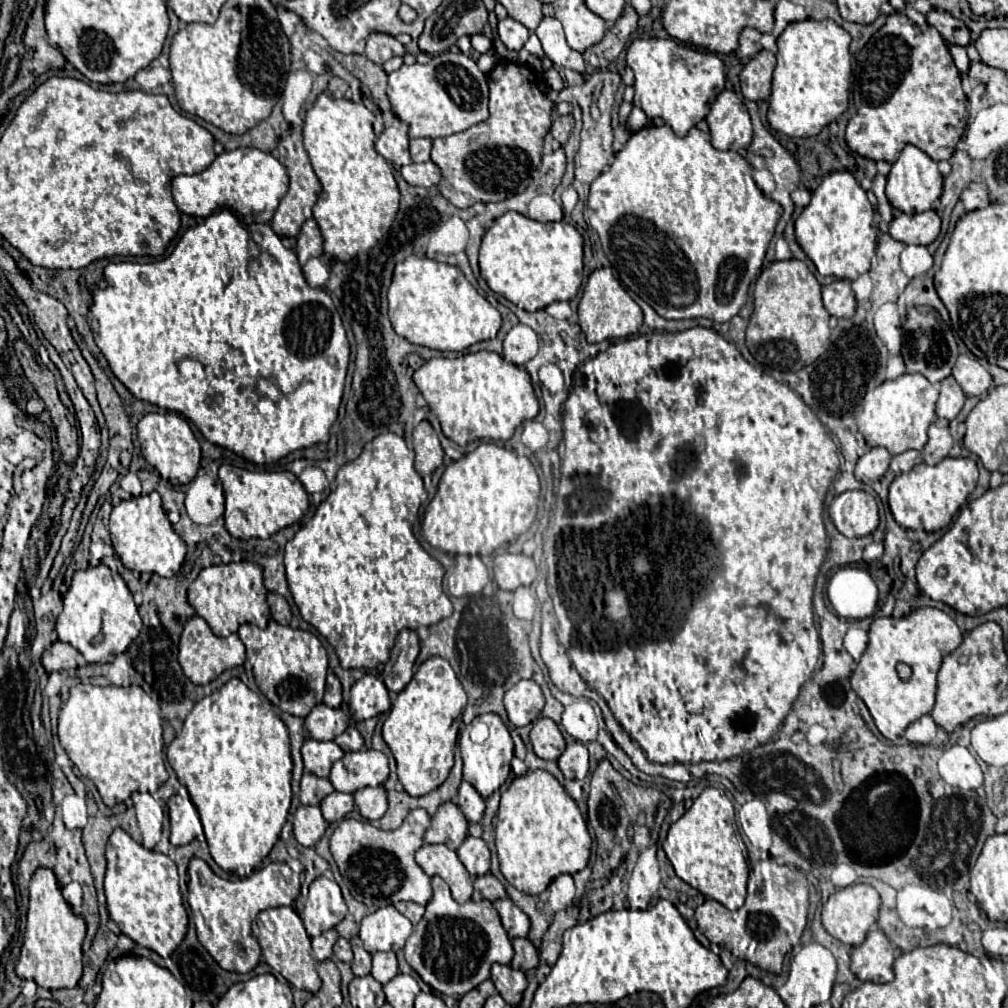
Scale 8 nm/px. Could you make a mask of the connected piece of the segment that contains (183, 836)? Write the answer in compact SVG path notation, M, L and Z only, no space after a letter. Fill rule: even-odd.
M180 789L168 799L168 817L172 845L188 845L190 841L202 837L202 823L186 789Z

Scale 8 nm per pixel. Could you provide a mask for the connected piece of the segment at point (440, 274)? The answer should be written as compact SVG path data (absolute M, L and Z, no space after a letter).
M410 255L396 265L388 301L394 331L414 345L436 351L464 351L478 341L496 337L502 323L498 309L468 283L458 267L418 255Z

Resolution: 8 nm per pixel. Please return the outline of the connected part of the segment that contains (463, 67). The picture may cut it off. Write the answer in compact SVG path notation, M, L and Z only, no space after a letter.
M446 51L426 65L402 65L388 75L386 91L396 117L408 125L408 137L446 137L488 119L488 79L464 53Z

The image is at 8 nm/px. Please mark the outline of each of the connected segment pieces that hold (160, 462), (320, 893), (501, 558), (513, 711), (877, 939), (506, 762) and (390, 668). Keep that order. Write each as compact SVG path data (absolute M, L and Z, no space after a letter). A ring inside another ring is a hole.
M174 411L148 413L138 423L138 443L142 457L158 469L162 479L170 481L174 487L188 485L200 467L200 443L196 441L188 421Z
M318 877L310 883L310 895L302 911L302 921L310 937L318 937L324 931L336 927L346 917L346 913L346 903L334 879Z
M522 553L496 555L492 571L494 571L494 581L502 591L514 591L522 585L530 585L538 573L534 559Z
M518 681L504 697L504 707L508 711L508 719L516 727L524 727L540 717L544 707L544 695L536 681Z
M874 929L868 933L866 941L852 951L852 971L860 981L886 983L894 979L894 947L890 939Z
M486 713L478 715L478 719L464 727L460 735L460 753L464 761L464 779L472 783L474 789L486 799L506 781L510 773L510 761L514 755L514 743L504 721L494 713Z
M410 629L400 631L382 673L388 691L398 693L408 685L408 681L412 679L412 667L418 657L418 651L420 651L420 641L416 631L410 631Z

